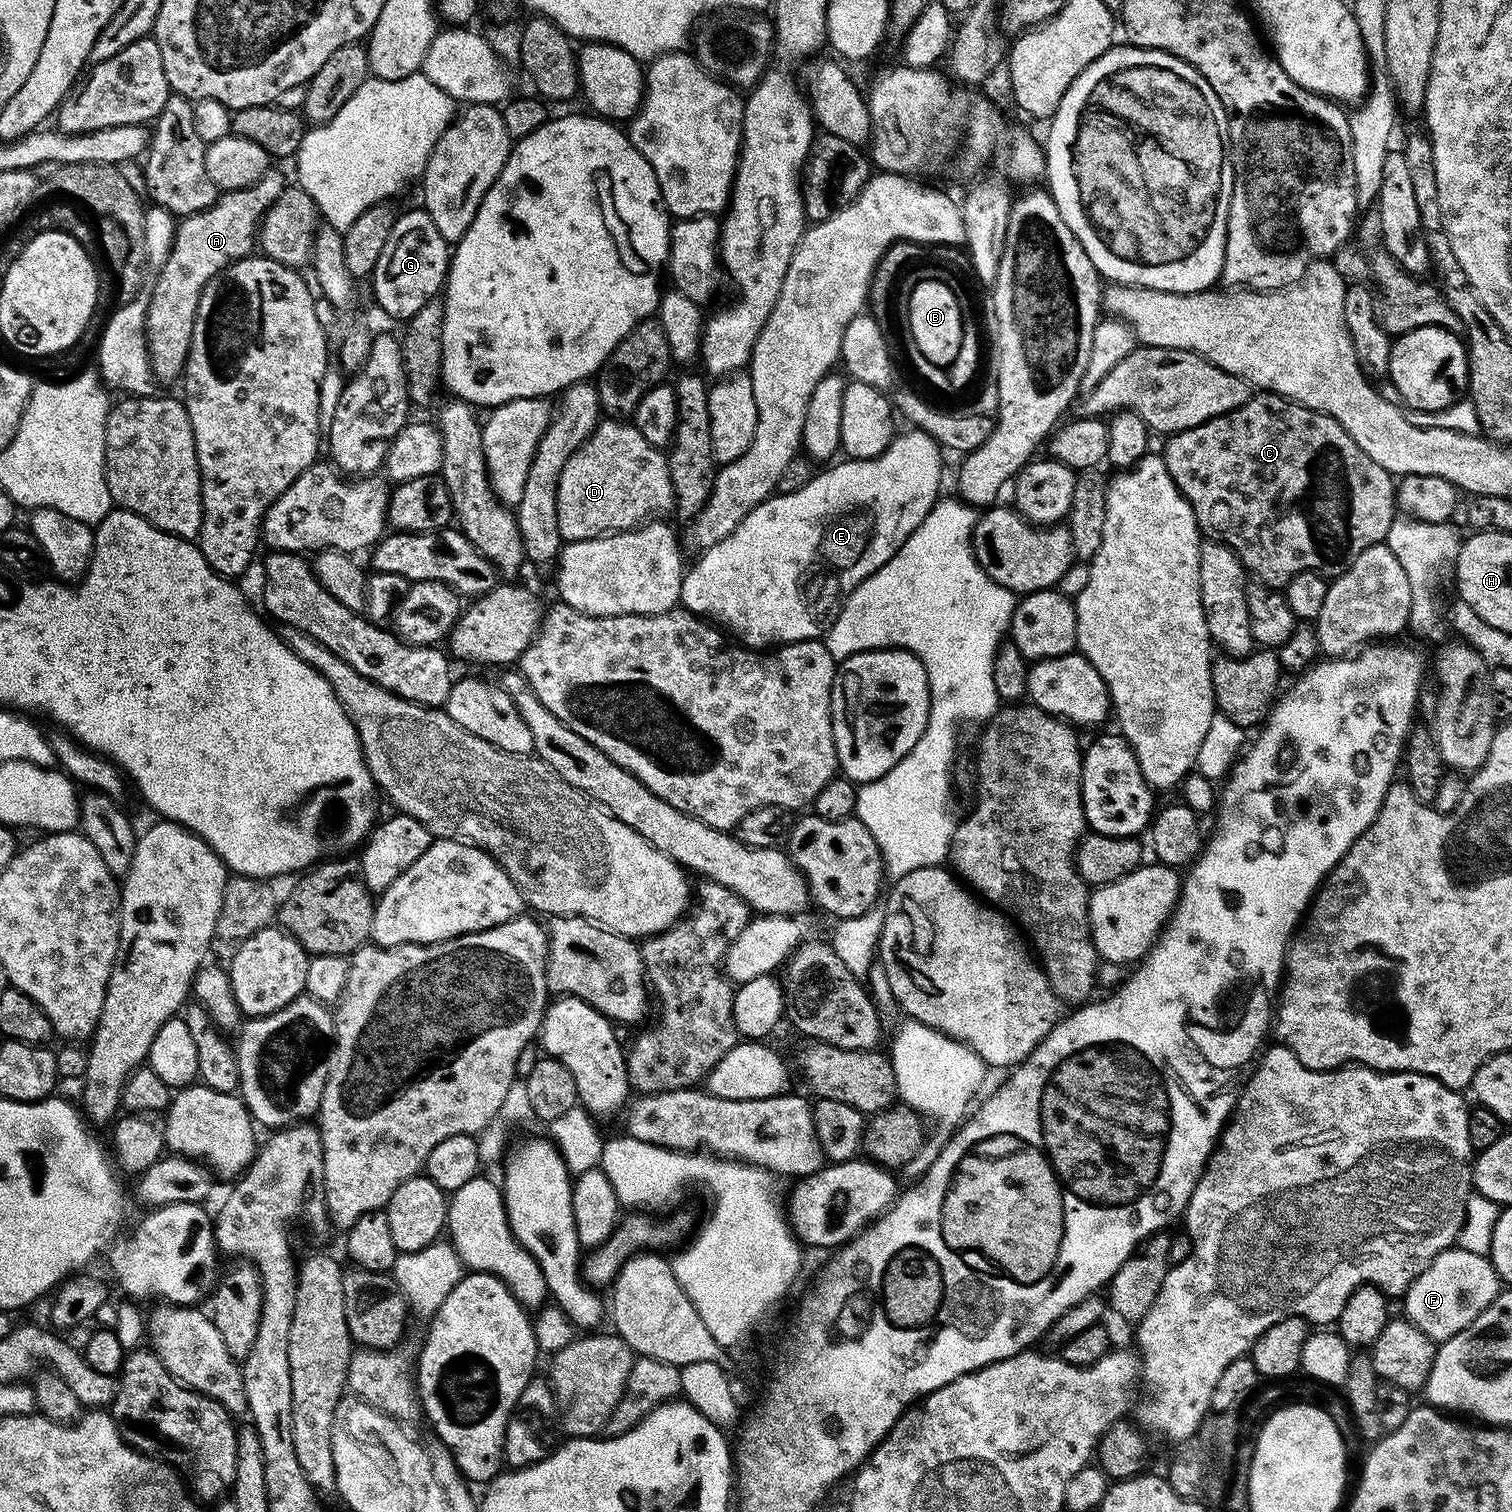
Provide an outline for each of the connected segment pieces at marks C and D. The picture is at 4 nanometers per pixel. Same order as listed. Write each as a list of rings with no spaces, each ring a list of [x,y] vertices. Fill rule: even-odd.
[[[1261,391],[1259,394],[1249,395],[1248,401],[1242,406],[1221,416],[1210,418],[1193,428],[1171,433],[1165,440],[1168,441],[1164,444],[1162,455],[1166,462],[1166,470],[1170,470],[1170,478],[1178,486],[1186,502],[1190,502],[1201,533],[1233,548],[1245,569],[1251,575],[1253,572],[1256,575],[1253,577],[1267,588],[1283,589],[1284,585],[1290,582],[1290,578],[1294,578],[1294,574],[1299,572],[1318,572],[1329,578],[1339,576],[1354,562],[1354,558],[1358,558],[1358,554],[1362,554],[1362,550],[1385,543],[1392,521],[1397,519],[1396,484],[1392,473],[1382,470],[1382,466],[1378,466],[1378,462],[1374,462],[1370,454],[1362,451],[1358,442],[1354,442],[1354,438],[1346,434],[1344,427],[1334,417],[1328,416],[1325,412],[1315,412],[1314,409],[1301,404],[1294,404],[1291,400],[1276,395],[1275,392]]]
[[[620,418],[601,419],[599,426],[590,434],[590,438],[586,438],[586,442],[582,442],[582,446],[578,446],[578,450],[574,454],[570,454],[570,462],[566,462],[566,466],[562,466],[562,478],[558,482],[558,530],[562,534],[562,538],[565,542],[574,540],[595,540],[596,537],[608,533],[626,532],[645,523],[649,517],[660,518],[663,517],[660,516],[663,512],[671,513],[673,508],[674,490],[670,486],[668,457],[661,449],[655,448],[650,442],[646,442],[646,438],[642,438],[642,434],[636,429],[635,423],[625,422]]]

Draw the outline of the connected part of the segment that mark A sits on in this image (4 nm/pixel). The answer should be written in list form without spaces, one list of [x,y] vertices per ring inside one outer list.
[[[276,166],[269,167],[258,182],[254,182],[245,188],[239,188],[233,192],[217,195],[216,204],[206,211],[198,214],[190,214],[183,217],[175,225],[175,236],[169,257],[155,273],[156,285],[150,288],[148,297],[148,317],[146,318],[146,334],[148,335],[148,356],[152,359],[152,374],[157,381],[181,379],[184,371],[184,363],[188,361],[190,342],[194,334],[194,322],[198,314],[198,306],[202,298],[202,292],[210,282],[210,278],[217,276],[224,268],[229,268],[235,260],[243,260],[246,256],[253,255],[258,244],[260,221],[268,213],[268,208],[274,206],[274,202],[284,193],[286,181]]]

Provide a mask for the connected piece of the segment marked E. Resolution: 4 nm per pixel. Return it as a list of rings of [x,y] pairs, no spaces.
[[[917,430],[908,431],[910,432],[904,432],[901,436],[900,433],[893,435],[892,441],[888,443],[882,454],[878,454],[869,460],[841,459],[841,464],[833,463],[828,466],[833,466],[833,468],[828,468],[825,472],[817,471],[812,480],[806,482],[806,486],[802,486],[802,490],[773,494],[762,501],[759,506],[750,510],[742,518],[741,524],[730,535],[722,538],[722,542],[718,542],[699,557],[700,564],[694,565],[693,568],[691,565],[685,571],[682,590],[680,591],[680,604],[687,611],[701,618],[711,618],[713,621],[719,622],[729,633],[731,633],[730,631],[737,632],[741,636],[739,639],[753,650],[764,650],[769,646],[793,644],[799,640],[815,640],[823,637],[827,633],[828,627],[836,621],[836,616],[840,613],[841,607],[850,593],[867,576],[873,576],[882,565],[890,562],[892,555],[904,545],[910,534],[914,534],[914,530],[918,530],[918,526],[926,518],[926,514],[930,514],[932,507],[936,505],[938,499],[936,491],[940,488],[940,454],[942,454],[942,448],[928,433]]]

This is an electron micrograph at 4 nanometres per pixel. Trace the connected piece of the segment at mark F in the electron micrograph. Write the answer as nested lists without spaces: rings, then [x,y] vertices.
[[[1453,1246],[1445,1252],[1439,1252],[1430,1266],[1426,1266],[1426,1270],[1414,1278],[1402,1297],[1403,1315],[1414,1326],[1418,1326],[1422,1334],[1443,1342],[1466,1330],[1466,1326],[1470,1326],[1470,1322],[1474,1322],[1474,1318],[1478,1318],[1478,1314],[1482,1314],[1490,1302],[1494,1302],[1501,1290],[1502,1281],[1488,1256],[1470,1254],[1470,1250]]]

